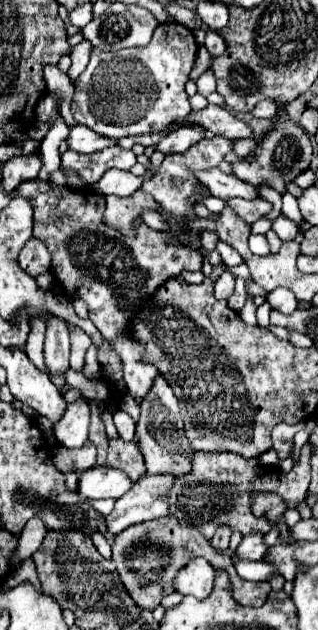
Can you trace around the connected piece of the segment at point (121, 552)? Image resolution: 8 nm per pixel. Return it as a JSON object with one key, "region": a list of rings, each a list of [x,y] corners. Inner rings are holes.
{"region":[[[161,517],[161,519],[151,519],[151,521],[131,525],[129,529],[121,531],[115,537],[111,547],[113,547],[113,561],[117,565],[119,577],[123,585],[127,587],[129,595],[133,597],[133,601],[141,605],[141,609],[155,609],[165,595],[173,593],[175,591],[173,579],[183,567],[189,565],[189,561],[197,557],[205,557],[215,569],[229,573],[229,581],[233,587],[233,599],[239,605],[261,607],[269,599],[269,593],[271,593],[269,583],[253,583],[253,581],[241,579],[231,563],[231,557],[215,551],[197,527],[181,523],[177,517]],[[161,563],[167,563],[167,567],[159,569]]]}

